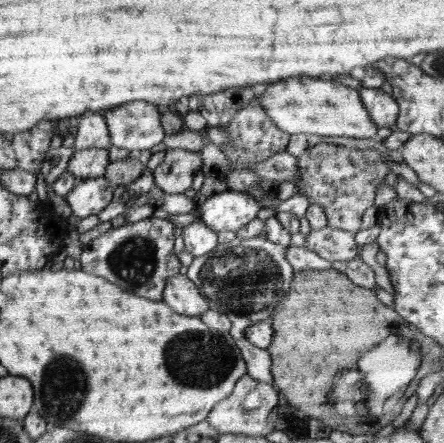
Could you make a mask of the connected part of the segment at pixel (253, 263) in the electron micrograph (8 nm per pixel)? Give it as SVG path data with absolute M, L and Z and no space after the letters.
M258 235L250 239L235 238L233 241L218 244L208 254L195 257L185 274L198 285L198 290L208 301L209 308L225 314L231 320L232 328L229 332L245 358L246 373L271 385L272 358L268 349L250 343L244 335L244 330L272 316L274 306L278 306L278 302L288 294L290 284L294 280L294 272L286 259L286 247Z

